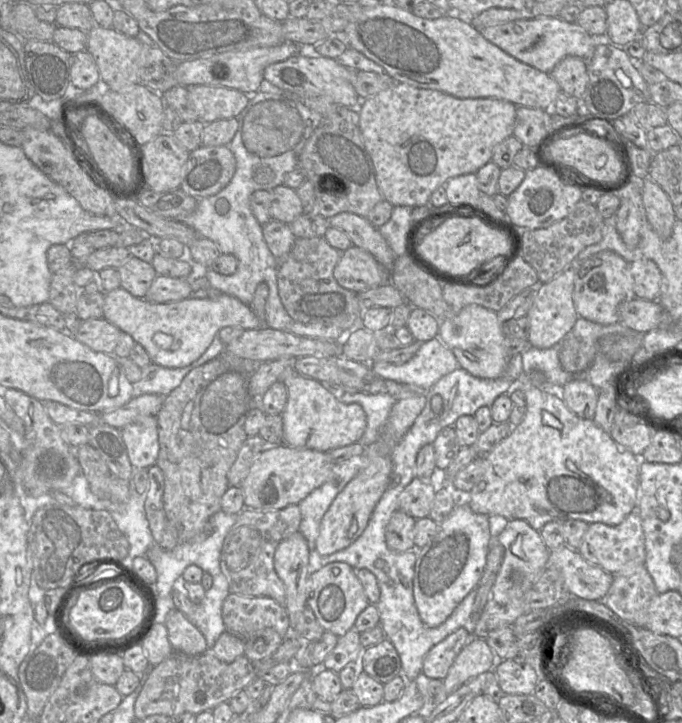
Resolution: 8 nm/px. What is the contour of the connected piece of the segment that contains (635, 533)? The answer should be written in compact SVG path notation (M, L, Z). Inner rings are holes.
M638 511L631 512L616 526L604 523L589 524L578 552L589 563L601 567L612 575L630 576L645 567L645 536Z

